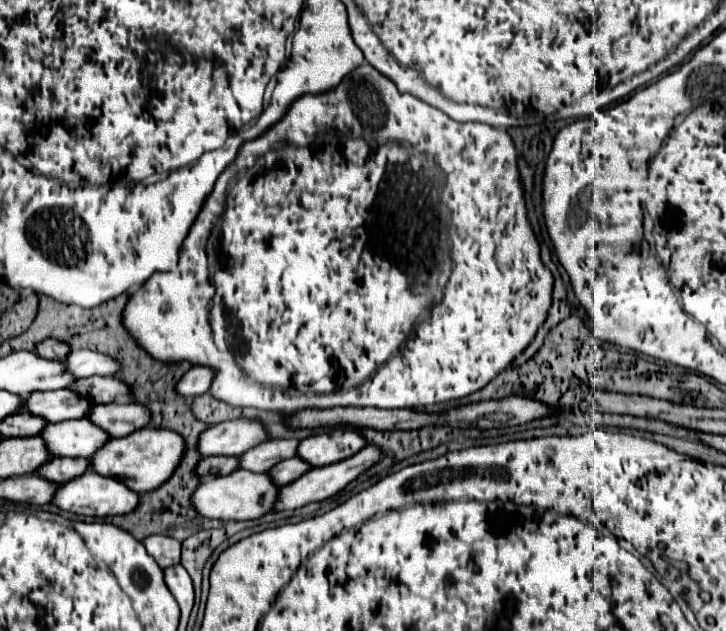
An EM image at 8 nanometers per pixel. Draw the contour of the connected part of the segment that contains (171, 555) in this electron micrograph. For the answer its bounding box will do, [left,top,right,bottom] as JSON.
[143,536,181,568]

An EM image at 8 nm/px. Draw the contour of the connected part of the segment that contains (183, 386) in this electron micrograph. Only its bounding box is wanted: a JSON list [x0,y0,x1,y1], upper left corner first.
[177,366,215,398]

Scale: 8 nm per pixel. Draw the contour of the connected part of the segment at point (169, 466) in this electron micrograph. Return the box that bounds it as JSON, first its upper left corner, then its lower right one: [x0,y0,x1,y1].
[91,428,185,494]

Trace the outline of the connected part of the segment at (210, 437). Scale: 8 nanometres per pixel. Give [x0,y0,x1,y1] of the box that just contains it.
[199,418,269,456]

